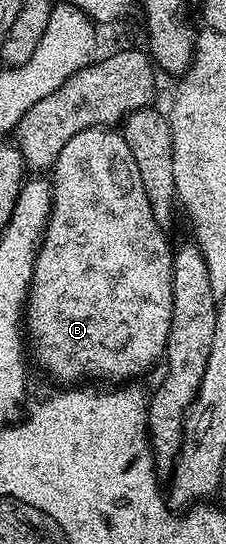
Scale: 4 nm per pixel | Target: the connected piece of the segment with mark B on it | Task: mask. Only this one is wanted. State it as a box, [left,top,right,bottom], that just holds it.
[25,126,173,384]

